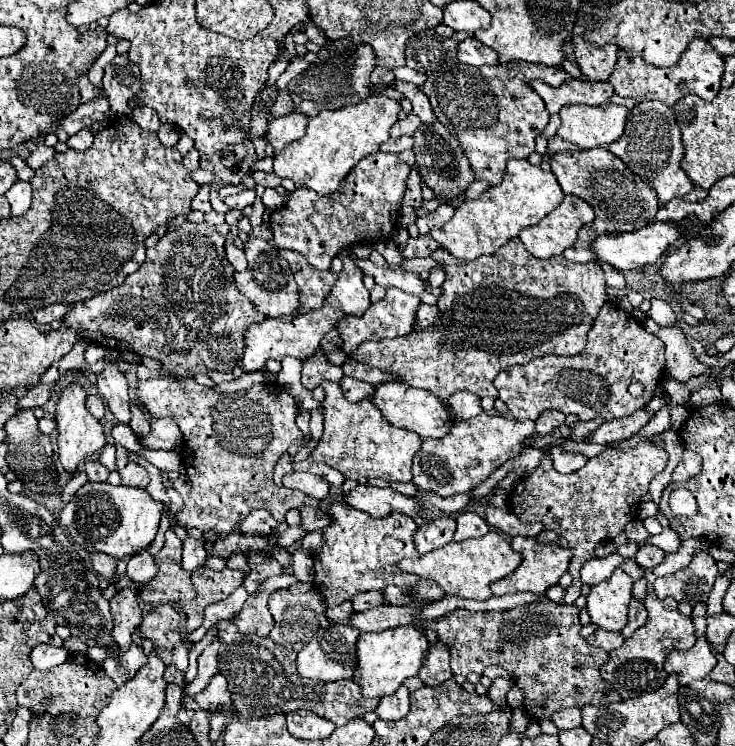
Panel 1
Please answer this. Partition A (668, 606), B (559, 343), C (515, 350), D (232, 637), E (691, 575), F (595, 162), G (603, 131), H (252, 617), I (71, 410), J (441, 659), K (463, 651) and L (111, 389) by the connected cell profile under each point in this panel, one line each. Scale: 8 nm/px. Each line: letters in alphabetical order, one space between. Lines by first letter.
A
B C
D
E
F
G
H
I
J
K
L

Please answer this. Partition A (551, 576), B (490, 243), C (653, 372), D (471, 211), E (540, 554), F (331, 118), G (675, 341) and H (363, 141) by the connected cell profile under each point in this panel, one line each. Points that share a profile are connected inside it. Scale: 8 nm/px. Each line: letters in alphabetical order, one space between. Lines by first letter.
A E
B D
C
F H
G

